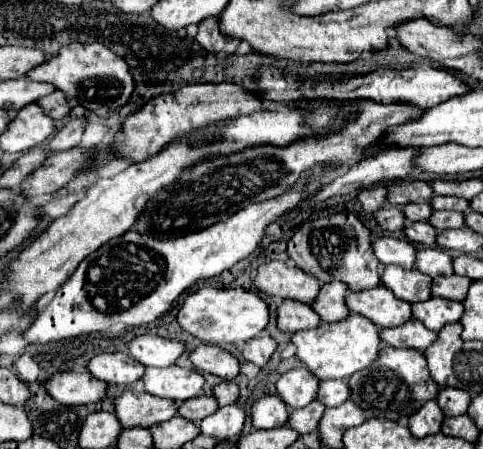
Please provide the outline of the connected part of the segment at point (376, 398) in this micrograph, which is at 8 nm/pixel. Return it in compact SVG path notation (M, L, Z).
M383 346L379 350L379 358L365 370L355 372L349 380L351 400L369 416L381 420L393 420L407 424L407 418L419 410L425 402L433 400L439 392L439 386L429 378L429 370L425 366L425 358L421 352L405 348Z

